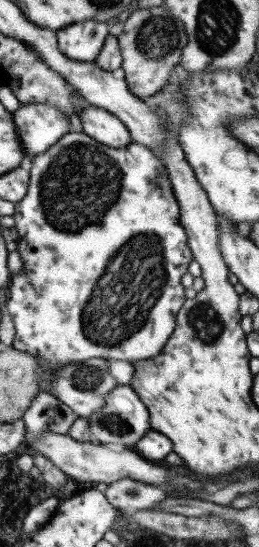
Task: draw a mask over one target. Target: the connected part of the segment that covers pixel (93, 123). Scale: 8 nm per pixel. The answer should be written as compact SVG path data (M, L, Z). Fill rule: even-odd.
M88 104L78 113L78 117L82 132L106 147L116 149L130 145L132 142L124 123L116 115L104 111L100 107Z

